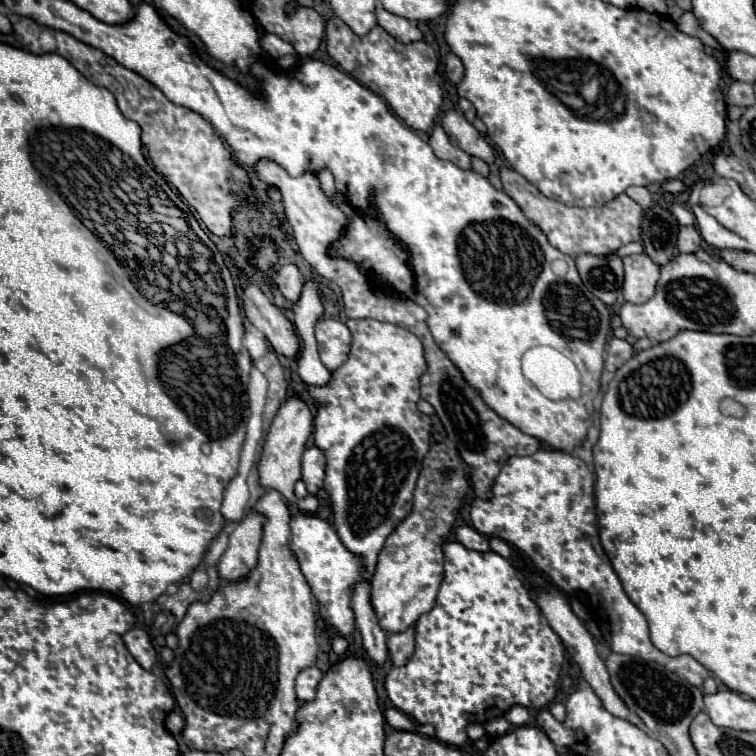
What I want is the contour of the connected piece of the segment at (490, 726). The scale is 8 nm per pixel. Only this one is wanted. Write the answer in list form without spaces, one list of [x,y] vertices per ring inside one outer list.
[[[493,718],[491,722],[485,724],[485,730],[487,730],[489,736],[495,736],[497,738],[497,736],[503,736],[509,730],[509,726],[511,724],[505,718]]]

